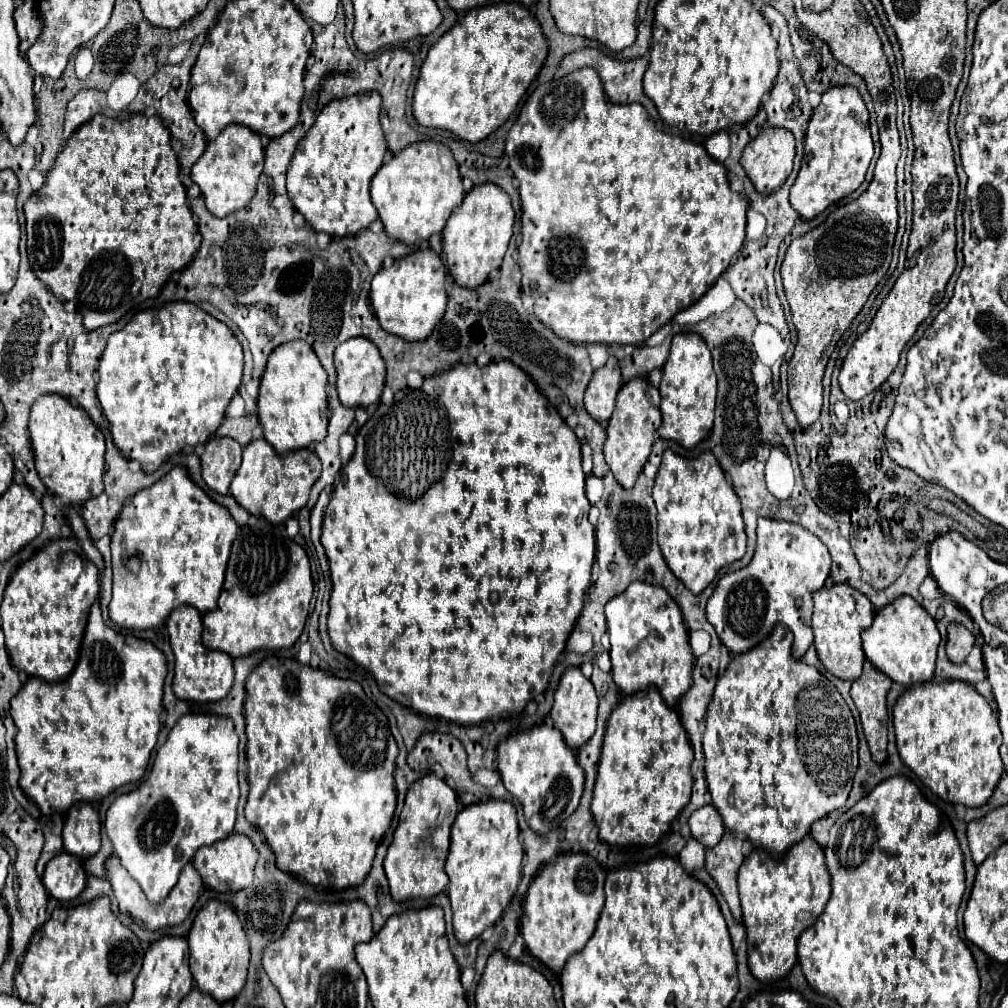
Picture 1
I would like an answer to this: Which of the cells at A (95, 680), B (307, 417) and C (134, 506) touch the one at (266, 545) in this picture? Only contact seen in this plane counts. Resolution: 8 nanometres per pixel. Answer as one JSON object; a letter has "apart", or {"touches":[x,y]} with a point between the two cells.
{"A":"apart","B":"apart","C":{"touches":[224,574]}}

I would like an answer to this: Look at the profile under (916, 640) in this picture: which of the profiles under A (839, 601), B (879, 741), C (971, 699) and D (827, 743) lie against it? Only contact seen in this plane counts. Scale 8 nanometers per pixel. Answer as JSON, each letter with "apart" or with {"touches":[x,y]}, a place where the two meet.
{"A":{"touches":[861,637]},"B":{"touches":[879,669]},"C":{"touches":[920,683]},"D":"apart"}

